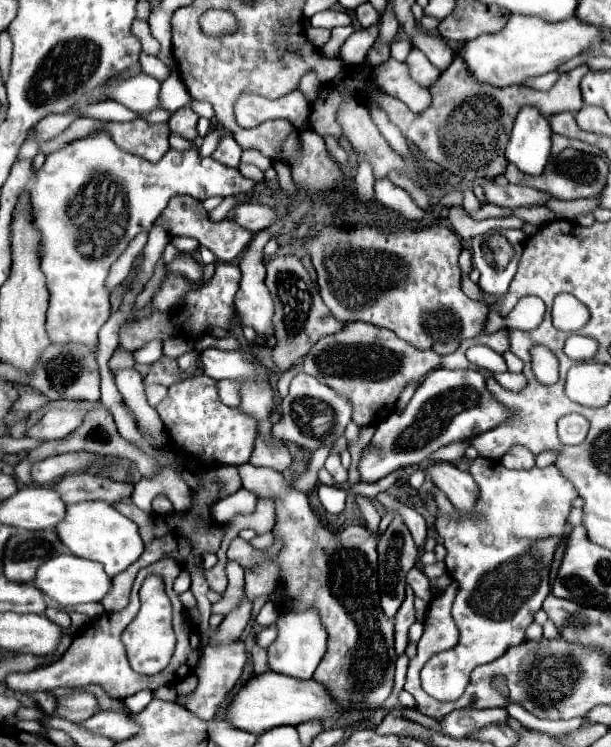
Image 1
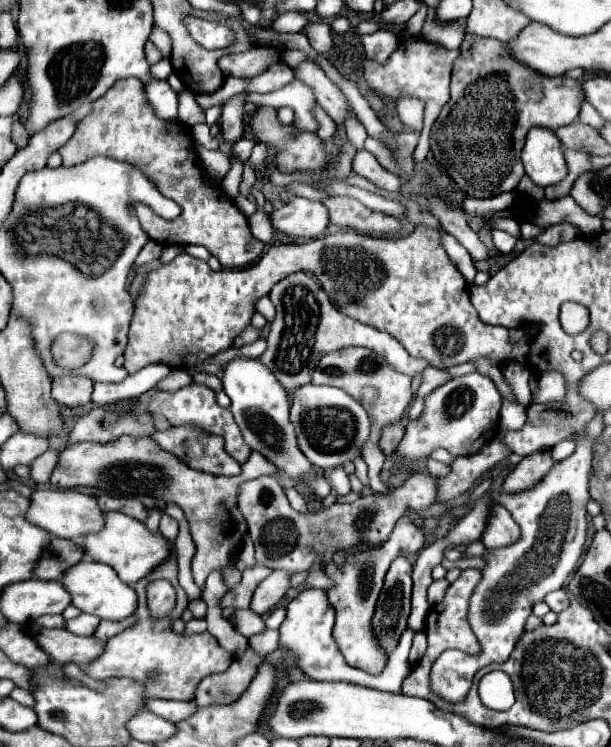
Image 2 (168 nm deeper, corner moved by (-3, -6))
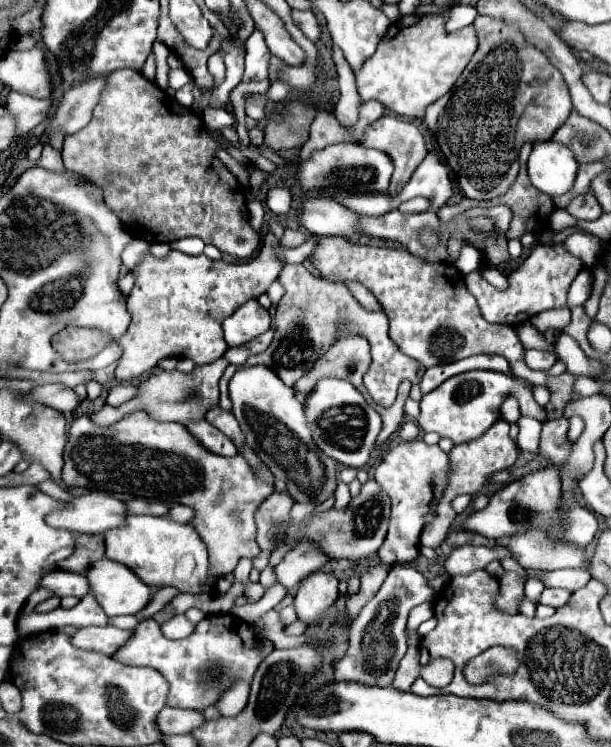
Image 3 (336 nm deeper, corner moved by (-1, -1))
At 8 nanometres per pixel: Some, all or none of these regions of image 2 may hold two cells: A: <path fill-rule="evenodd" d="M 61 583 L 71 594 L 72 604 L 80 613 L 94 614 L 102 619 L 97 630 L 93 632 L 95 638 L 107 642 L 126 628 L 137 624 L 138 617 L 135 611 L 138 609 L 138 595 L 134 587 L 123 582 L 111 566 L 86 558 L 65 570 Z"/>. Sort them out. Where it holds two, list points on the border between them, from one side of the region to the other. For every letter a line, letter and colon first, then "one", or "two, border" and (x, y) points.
A: two, border (134, 614), (118, 621), (102, 620)

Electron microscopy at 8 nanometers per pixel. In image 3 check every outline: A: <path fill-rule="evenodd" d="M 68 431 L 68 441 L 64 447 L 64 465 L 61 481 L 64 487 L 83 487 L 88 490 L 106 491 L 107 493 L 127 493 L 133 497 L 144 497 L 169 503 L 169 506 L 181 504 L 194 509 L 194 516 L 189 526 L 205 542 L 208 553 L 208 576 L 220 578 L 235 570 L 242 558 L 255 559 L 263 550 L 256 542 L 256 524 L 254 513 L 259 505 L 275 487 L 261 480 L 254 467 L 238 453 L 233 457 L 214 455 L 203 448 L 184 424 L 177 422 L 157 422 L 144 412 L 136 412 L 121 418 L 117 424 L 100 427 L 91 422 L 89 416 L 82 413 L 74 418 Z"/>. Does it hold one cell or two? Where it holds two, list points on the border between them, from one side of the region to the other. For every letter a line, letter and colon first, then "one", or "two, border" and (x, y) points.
A: one

